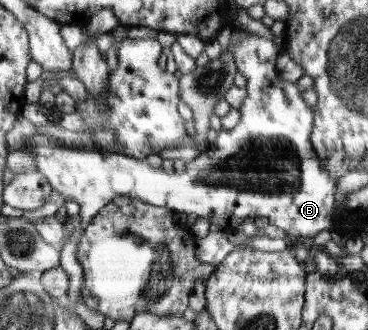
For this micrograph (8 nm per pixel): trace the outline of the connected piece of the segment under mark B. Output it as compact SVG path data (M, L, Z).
M235 27L231 28L231 36L229 41L228 52L233 55L234 63L236 64L236 70L244 74L245 80L247 80L246 90L247 96L243 101L243 105L240 107L241 118L239 123L231 129L225 130L221 129L218 131L218 136L214 140L214 146L210 146L201 154L201 156L193 159L189 164L186 165L186 171L184 173L176 173L173 171L168 172L167 176L164 177L158 168L153 168L149 164L147 164L146 159L136 159L132 156L125 156L121 153L109 153L103 152L99 149L72 149L67 146L63 146L60 141L51 135L45 134L35 134L31 139L32 141L27 142L27 146L25 146L26 150L29 150L34 154L34 159L36 162L36 168L39 173L43 173L47 180L50 181L50 184L53 188L61 195L63 195L66 199L73 199L75 202L80 204L80 228L75 229L75 232L70 236L69 240L63 240L59 245L61 249L61 264L60 267L71 277L71 290L67 292L68 298L67 303L71 306L77 305L77 300L79 300L79 289L81 289L81 282L83 282L84 278L84 270L81 266L81 263L77 260L77 245L82 235L82 231L90 226L90 223L93 221L95 215L98 214L99 211L102 210L106 204L109 204L116 196L130 196L135 198L140 198L144 200L147 204L152 204L155 207L165 207L170 208L172 211L179 212L187 212L187 214L197 214L197 216L203 218L207 218L210 223L214 222L218 224L225 230L235 230L238 227L238 224L241 224L242 220L245 219L255 219L258 216L265 216L265 218L270 219L270 224L274 224L284 230L287 235L290 235L292 239L296 239L300 236L304 237L314 237L321 230L328 230L332 219L335 218L335 204L337 203L337 193L336 188L338 184L339 176L331 176L330 172L327 172L326 164L322 162L322 160L318 157L317 152L315 152L313 145L313 128L314 128L314 111L313 108L309 107L303 98L301 97L301 92L298 90L297 82L295 83L287 83L287 81L283 81L279 79L277 71L276 71L276 60L278 59L278 48L276 44L269 40L268 38L254 35L251 31L246 31L243 28Z

